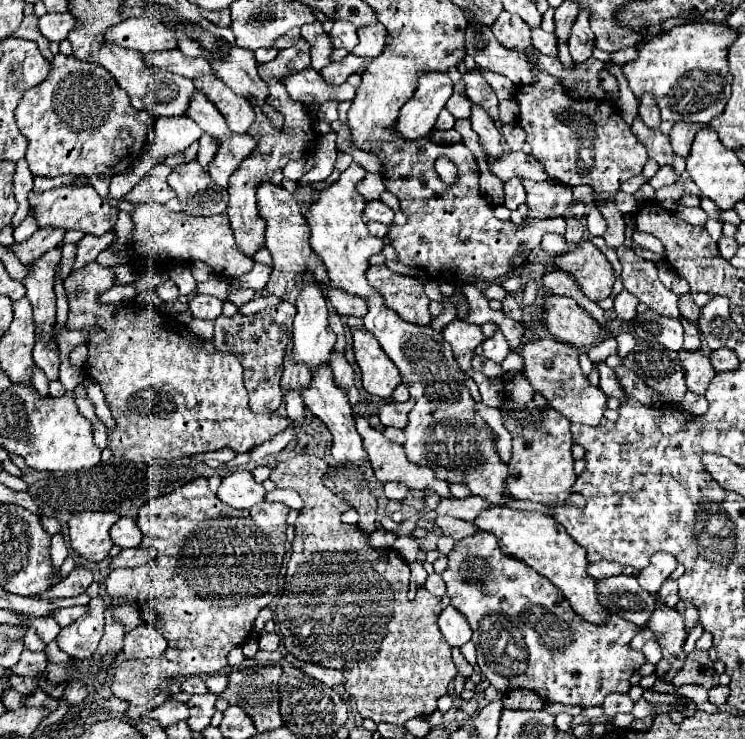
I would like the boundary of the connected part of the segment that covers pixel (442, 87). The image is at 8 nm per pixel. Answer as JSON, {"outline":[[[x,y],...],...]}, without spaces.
{"outline":[[[445,72],[423,74],[413,98],[401,108],[397,134],[403,134],[403,138],[427,136],[453,94],[453,86],[453,80]]]}

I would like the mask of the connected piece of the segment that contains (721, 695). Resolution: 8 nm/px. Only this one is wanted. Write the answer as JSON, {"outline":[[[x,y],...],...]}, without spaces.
{"outline":[[[715,686],[709,690],[709,700],[715,704],[715,706],[723,706],[729,698],[729,686]]]}

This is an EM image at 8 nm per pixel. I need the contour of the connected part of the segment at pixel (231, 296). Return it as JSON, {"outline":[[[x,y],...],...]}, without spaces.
{"outline":[[[228,281],[229,284],[229,294],[227,294],[227,300],[231,302],[231,304],[235,304],[237,308],[241,308],[243,304],[247,304],[249,300],[251,300],[251,296],[255,294],[255,292],[251,292],[251,290],[233,290],[230,281]]]}

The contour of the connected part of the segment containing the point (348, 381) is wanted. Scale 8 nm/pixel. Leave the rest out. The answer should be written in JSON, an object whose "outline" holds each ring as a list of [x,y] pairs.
{"outline":[[[331,352],[331,358],[329,358],[329,364],[333,368],[333,374],[335,374],[335,380],[337,384],[347,392],[347,396],[351,396],[351,406],[357,404],[359,400],[359,390],[355,386],[355,378],[353,378],[353,368],[351,364],[345,360],[345,354],[343,352]]]}

